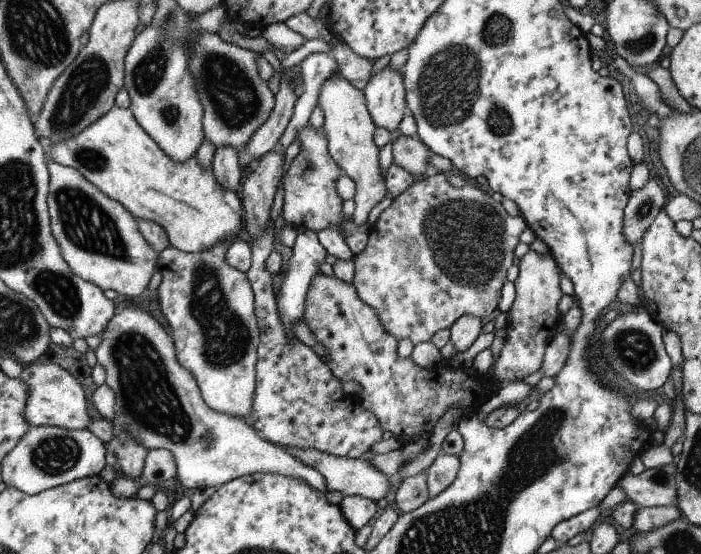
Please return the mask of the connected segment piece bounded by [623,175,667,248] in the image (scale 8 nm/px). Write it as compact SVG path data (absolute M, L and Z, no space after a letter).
M652 175L642 188L631 191L623 218L623 235L633 248L666 203L665 188L655 175Z

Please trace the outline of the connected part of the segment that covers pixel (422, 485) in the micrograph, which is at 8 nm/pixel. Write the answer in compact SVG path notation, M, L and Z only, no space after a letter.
M418 473L402 480L394 494L392 505L400 508L403 513L409 513L421 507L429 498L427 476Z

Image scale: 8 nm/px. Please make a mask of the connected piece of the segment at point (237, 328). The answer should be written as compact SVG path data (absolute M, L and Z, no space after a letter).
M234 239L218 243L209 251L191 253L176 247L168 247L160 254L158 270L162 281L157 288L158 302L168 326L173 332L177 359L196 378L205 403L219 413L241 417L250 423L254 401L257 398L257 355L261 344L261 329L257 323L256 294L246 272L227 263L226 253L236 242Z

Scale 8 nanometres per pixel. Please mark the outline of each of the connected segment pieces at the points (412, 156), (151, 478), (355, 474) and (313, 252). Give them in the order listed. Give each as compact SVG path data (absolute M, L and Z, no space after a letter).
M401 134L394 144L393 154L393 163L408 170L417 181L425 179L428 174L434 172L432 167L426 164L426 159L433 154L416 136L407 137Z
M150 449L143 471L138 480L142 485L162 486L169 478L176 476L177 464L175 456L166 449Z
M290 447L283 449L288 450L288 452L293 454L294 457L297 457L300 462L321 472L322 476L328 481L327 491L332 490L332 492L340 492L343 498L358 495L367 499L379 499L384 501L385 495L390 491L388 477L385 474L374 470L374 467L369 463L369 460L365 460L362 457L359 459L338 457L313 448L302 449Z
M312 229L297 230L297 237L292 247L293 256L290 260L290 267L288 268L288 276L282 284L280 292L280 300L276 302L277 311L281 316L282 326L285 330L285 335L289 341L300 341L292 331L292 322L303 320L305 313L305 298L309 289L310 281L317 277L320 273L318 264L326 258L327 250L322 246L318 238L318 231Z

